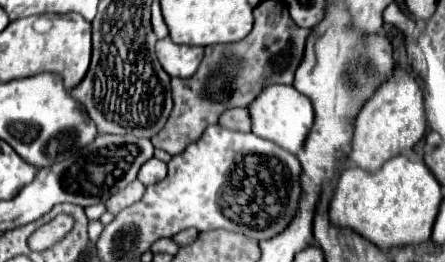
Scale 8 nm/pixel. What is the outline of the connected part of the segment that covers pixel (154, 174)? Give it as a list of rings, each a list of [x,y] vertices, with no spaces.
[[[152,157],[150,161],[146,161],[140,171],[138,171],[138,181],[142,181],[144,185],[152,185],[158,183],[166,177],[166,163],[158,161],[156,157]]]

